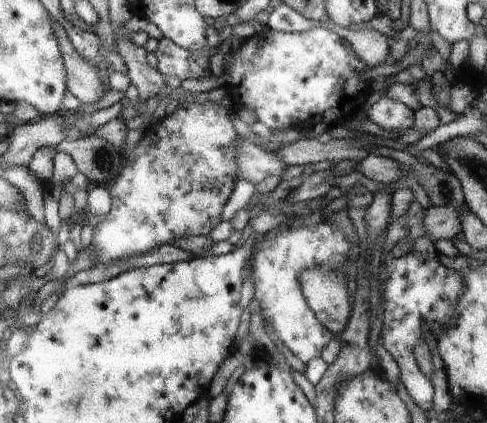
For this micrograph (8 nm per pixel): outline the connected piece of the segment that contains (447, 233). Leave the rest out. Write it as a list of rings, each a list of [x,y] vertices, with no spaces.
[[[455,205],[431,207],[425,210],[423,228],[427,238],[436,242],[438,239],[453,240],[461,232],[461,213]]]

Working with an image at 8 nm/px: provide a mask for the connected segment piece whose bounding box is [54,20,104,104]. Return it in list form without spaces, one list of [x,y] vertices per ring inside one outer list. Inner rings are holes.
[[[56,20],[54,27],[57,30],[65,67],[68,68],[68,91],[82,104],[98,101],[104,93],[104,86],[99,78],[96,64],[85,60],[76,52],[65,30],[58,26]]]

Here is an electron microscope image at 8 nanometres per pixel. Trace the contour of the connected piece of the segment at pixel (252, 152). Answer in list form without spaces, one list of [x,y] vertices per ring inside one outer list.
[[[243,138],[237,147],[237,164],[239,178],[247,179],[254,185],[270,176],[281,178],[287,169],[287,165],[280,159],[278,153],[262,150]]]

